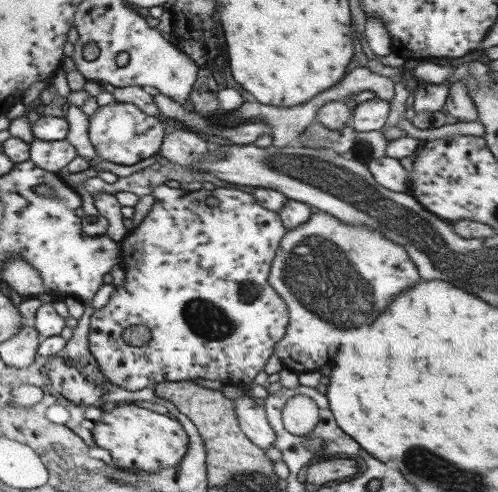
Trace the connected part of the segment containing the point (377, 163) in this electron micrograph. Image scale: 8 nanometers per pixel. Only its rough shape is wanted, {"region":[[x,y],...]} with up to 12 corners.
{"region":[[374,158],[367,167],[388,190],[410,191],[408,172],[399,159]]}

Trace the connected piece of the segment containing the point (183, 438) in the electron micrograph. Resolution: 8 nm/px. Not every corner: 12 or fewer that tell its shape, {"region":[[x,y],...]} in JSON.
{"region":[[109,405],[96,445],[118,469],[158,472],[188,452],[180,421]]}

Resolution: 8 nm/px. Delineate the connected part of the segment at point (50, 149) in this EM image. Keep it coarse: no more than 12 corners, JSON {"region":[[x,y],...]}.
{"region":[[34,138],[30,160],[57,174],[79,156],[68,139]]}

